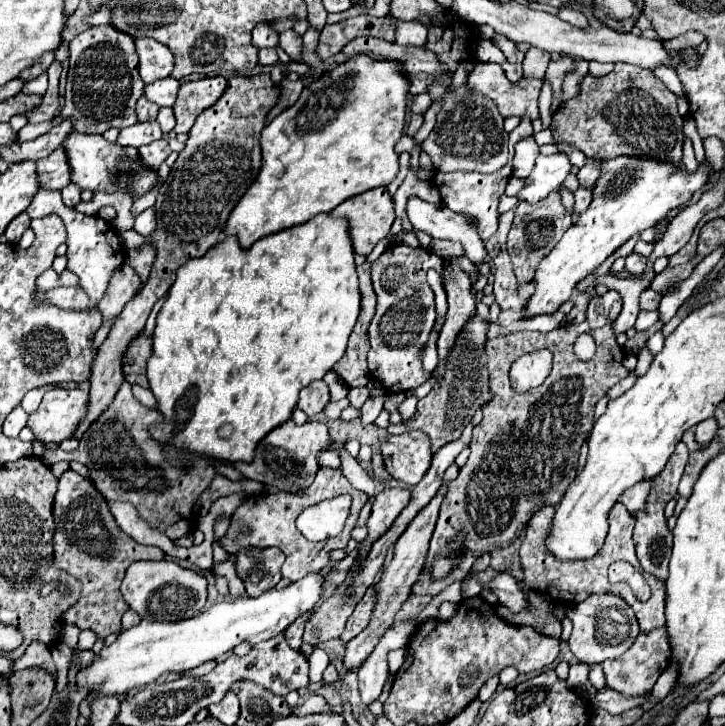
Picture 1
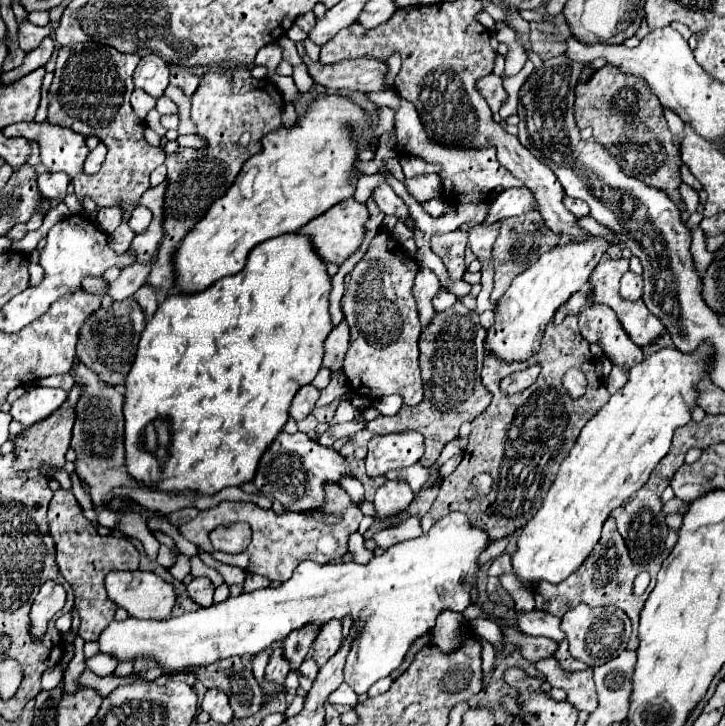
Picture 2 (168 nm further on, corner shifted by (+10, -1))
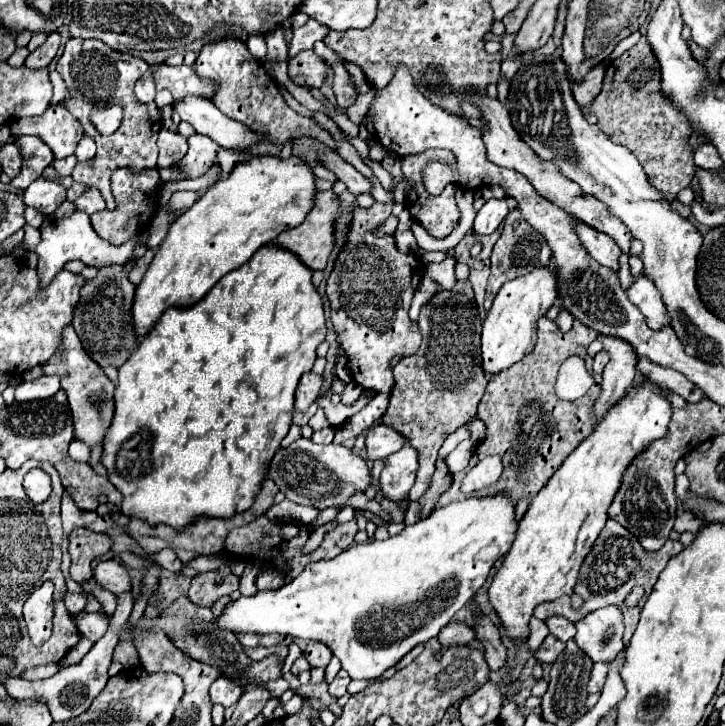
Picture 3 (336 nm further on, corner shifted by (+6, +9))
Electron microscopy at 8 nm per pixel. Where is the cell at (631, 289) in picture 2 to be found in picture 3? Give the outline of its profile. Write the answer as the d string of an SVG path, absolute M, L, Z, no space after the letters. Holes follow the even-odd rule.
M638 276L630 288L626 288L626 296L630 302L634 302L642 314L646 316L646 322L650 328L662 328L668 326L668 316L664 312L664 302L660 300L660 292L652 284L650 278Z

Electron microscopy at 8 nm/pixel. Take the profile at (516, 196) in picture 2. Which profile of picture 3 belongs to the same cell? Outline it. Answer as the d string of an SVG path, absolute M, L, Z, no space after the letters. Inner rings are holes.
M510 196L488 200L478 210L478 216L474 220L472 230L478 232L478 234L490 234L490 232L494 232L500 226L500 222L508 216L508 212L514 210L514 208L516 208L516 200L512 200Z

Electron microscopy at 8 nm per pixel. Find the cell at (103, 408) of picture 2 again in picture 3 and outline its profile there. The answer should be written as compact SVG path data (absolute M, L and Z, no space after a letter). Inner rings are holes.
M68 326L64 330L64 340L62 340L58 356L52 356L52 360L48 360L48 364L44 364L42 368L46 374L56 374L62 380L62 388L68 394L68 404L72 410L76 438L82 440L90 448L102 446L106 430L110 428L112 416L114 416L114 390L116 390L116 386L104 374L104 370L84 352L72 326Z

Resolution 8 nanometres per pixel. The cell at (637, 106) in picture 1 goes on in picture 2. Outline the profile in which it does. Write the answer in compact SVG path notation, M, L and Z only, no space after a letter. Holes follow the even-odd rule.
M606 64L602 70L594 72L586 84L576 86L574 116L580 130L586 126L594 130L594 138L618 158L620 168L628 176L658 186L670 194L680 212L686 210L678 192L682 184L680 152L664 120L660 102L652 90L648 90L644 78L632 74L628 76L620 68Z

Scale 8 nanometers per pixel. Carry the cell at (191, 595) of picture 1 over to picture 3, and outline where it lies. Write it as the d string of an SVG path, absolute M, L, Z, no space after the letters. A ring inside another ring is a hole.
M116 560L100 562L96 566L94 578L96 578L96 582L102 588L106 588L106 590L110 590L114 594L122 594L122 592L130 592L132 590L132 578L130 578L126 566L116 562Z

